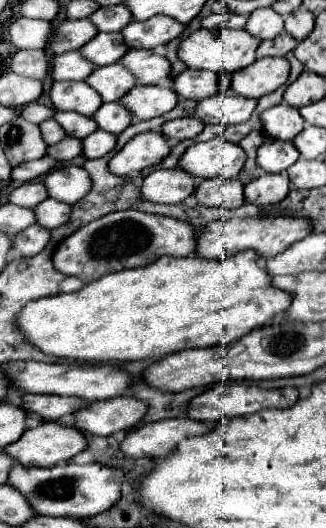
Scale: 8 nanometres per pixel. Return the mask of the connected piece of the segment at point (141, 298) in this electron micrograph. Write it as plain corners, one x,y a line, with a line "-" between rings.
248,249
226,261
160,257
146,267
108,273
76,293
30,301
18,321
28,341
48,355
126,363
238,341
290,305
292,293
276,289
264,259

